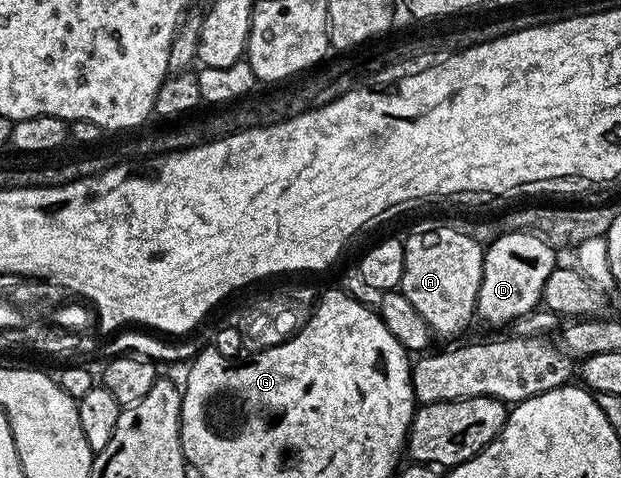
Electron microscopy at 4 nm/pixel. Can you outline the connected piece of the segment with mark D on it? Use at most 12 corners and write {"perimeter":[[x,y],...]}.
{"perimeter":[[516,231],[486,246],[475,311],[507,325],[540,308],[556,250]]}

